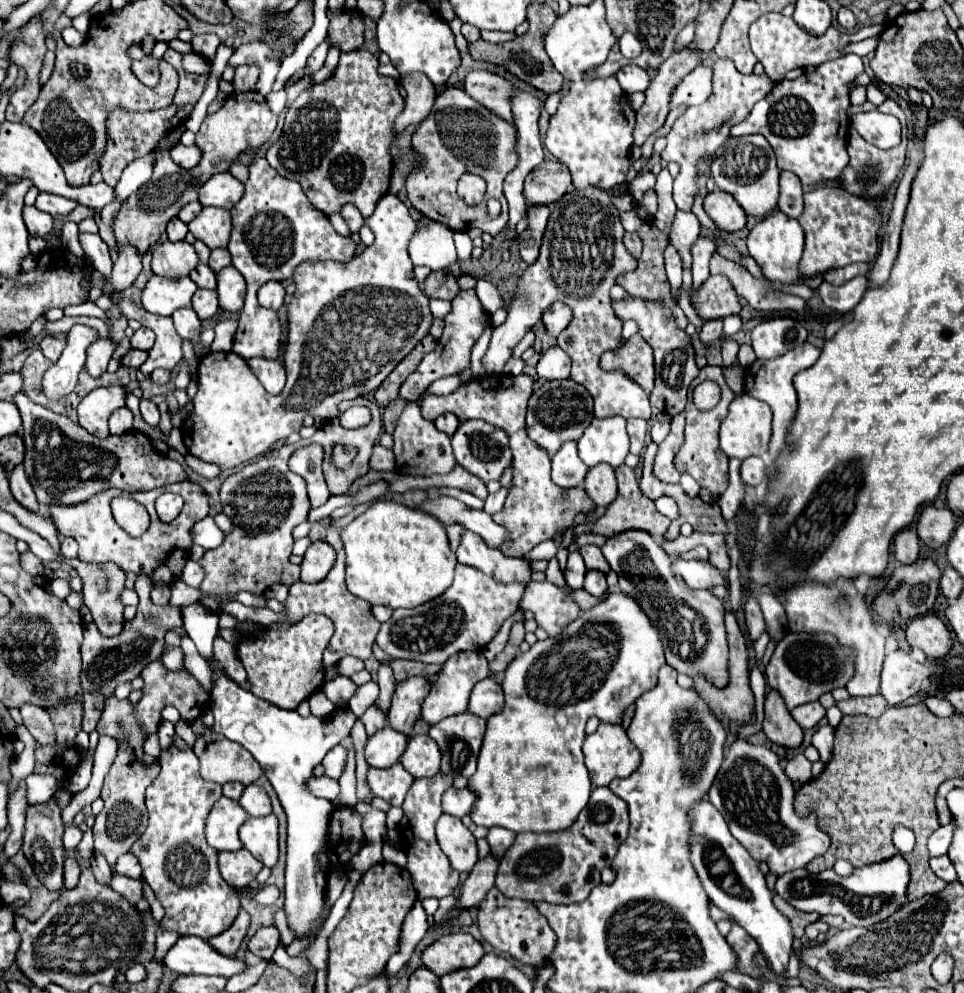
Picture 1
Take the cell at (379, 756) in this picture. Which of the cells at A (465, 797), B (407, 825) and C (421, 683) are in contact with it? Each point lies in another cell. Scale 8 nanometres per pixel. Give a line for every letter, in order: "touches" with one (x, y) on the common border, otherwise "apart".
A: apart
B: apart
C: touches (397, 730)

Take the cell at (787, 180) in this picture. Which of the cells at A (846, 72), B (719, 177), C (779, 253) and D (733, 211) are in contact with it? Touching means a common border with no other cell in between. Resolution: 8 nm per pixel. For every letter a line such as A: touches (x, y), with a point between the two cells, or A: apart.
A: touches (796, 176)
B: touches (779, 189)
C: touches (785, 214)
D: apart

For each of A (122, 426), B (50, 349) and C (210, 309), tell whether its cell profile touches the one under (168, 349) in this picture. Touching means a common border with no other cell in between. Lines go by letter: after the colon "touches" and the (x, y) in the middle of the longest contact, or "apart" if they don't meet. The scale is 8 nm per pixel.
A: apart
B: apart
C: apart

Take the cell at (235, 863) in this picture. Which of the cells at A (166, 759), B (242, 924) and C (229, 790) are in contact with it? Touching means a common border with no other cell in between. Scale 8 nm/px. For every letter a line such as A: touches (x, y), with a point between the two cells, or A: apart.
A: touches (222, 876)
B: apart
C: apart

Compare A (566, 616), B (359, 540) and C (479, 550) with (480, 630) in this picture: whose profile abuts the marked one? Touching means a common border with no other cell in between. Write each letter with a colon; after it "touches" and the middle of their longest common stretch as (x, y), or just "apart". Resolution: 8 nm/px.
A: touches (522, 595)
B: touches (432, 597)
C: touches (489, 574)

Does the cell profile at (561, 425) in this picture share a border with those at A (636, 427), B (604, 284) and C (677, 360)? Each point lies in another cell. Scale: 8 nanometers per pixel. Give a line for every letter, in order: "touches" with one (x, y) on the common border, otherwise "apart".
A: apart
B: touches (588, 392)
C: apart

